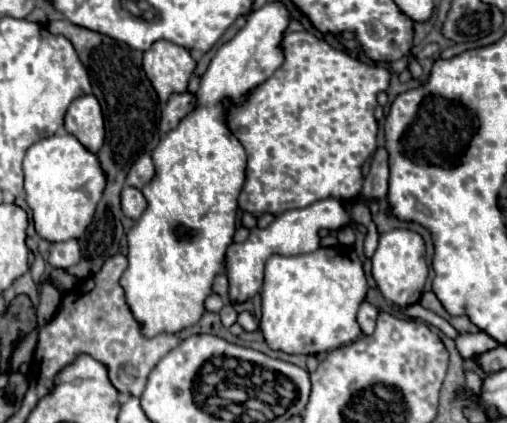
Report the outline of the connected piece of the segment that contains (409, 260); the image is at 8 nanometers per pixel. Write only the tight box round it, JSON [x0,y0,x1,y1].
[372,228,428,306]

